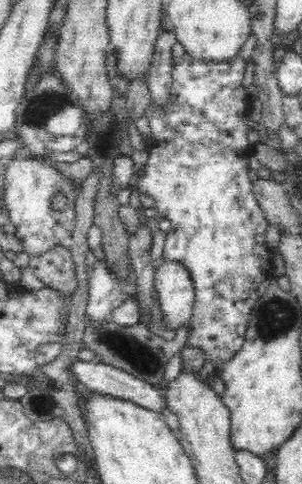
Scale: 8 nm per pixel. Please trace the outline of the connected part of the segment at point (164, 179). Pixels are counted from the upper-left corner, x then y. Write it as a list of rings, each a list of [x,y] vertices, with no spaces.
[[[186,54],[180,56],[170,71],[171,89],[170,89],[170,105],[168,105],[167,112],[158,112],[158,110],[148,109],[145,116],[148,119],[150,129],[152,131],[151,137],[156,139],[156,146],[149,150],[149,158],[147,162],[141,167],[141,172],[137,172],[133,180],[139,188],[140,193],[152,196],[155,199],[155,208],[166,219],[170,220],[170,229],[166,232],[166,243],[163,247],[163,256],[161,261],[176,262],[182,266],[182,269],[188,272],[188,278],[192,282],[192,291],[194,294],[194,301],[190,307],[190,317],[188,317],[186,325],[186,337],[184,337],[184,345],[198,349],[204,353],[204,363],[212,361],[216,363],[217,367],[222,364],[227,364],[231,359],[243,348],[245,342],[247,327],[251,320],[251,315],[256,302],[259,300],[258,285],[265,279],[269,279],[271,274],[271,251],[266,248],[265,231],[266,222],[264,216],[260,212],[259,205],[254,199],[253,191],[251,190],[251,181],[248,179],[248,171],[250,169],[249,148],[250,145],[245,137],[247,125],[245,124],[246,117],[250,116],[251,104],[249,102],[247,93],[242,85],[242,79],[245,71],[245,60],[242,56],[234,56],[229,62],[222,62],[219,64],[210,64],[199,61],[194,61],[188,58]]]

